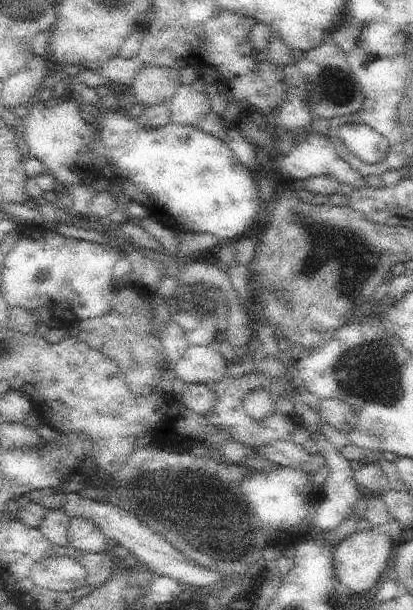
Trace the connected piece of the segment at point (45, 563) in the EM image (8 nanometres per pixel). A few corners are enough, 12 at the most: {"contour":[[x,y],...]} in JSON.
{"contour":[[44,557],[30,580],[40,588],[71,593],[87,572],[73,558]]}

